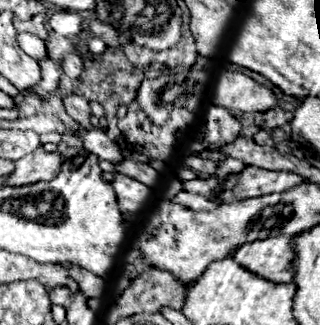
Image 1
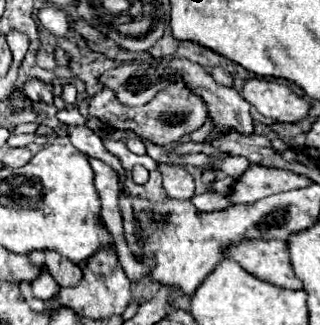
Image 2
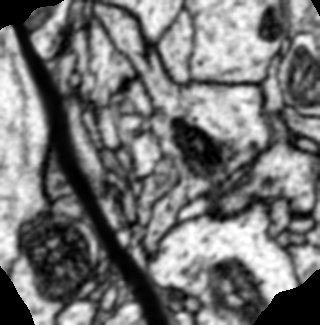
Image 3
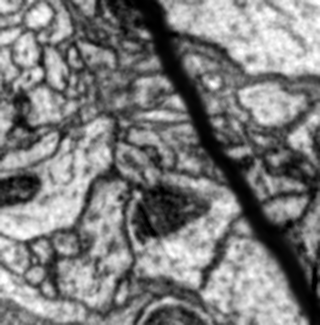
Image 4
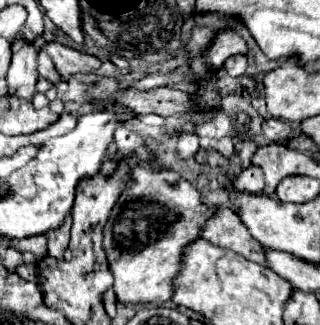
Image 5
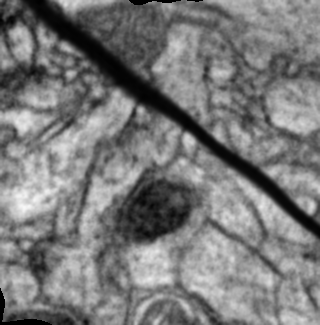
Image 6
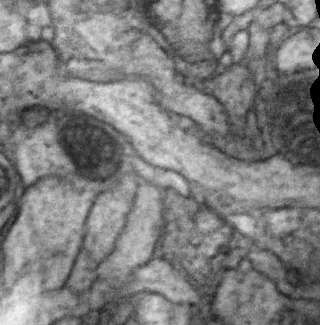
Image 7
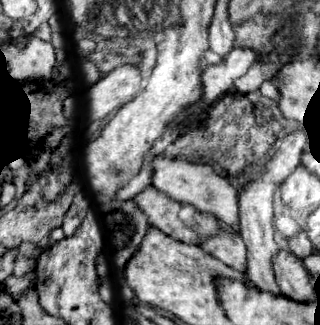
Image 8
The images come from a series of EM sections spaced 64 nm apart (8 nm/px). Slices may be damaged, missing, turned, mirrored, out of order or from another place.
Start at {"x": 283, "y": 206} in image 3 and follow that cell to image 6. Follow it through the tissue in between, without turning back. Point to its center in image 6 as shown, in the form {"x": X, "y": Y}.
{"x": 66, "y": 216}

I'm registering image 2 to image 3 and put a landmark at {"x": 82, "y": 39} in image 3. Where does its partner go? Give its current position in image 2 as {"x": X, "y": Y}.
{"x": 305, "y": 166}

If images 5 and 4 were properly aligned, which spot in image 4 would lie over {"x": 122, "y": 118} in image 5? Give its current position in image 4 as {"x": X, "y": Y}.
{"x": 134, "y": 114}

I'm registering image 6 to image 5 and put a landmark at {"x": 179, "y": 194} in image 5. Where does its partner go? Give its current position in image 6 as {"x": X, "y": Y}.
{"x": 195, "y": 177}

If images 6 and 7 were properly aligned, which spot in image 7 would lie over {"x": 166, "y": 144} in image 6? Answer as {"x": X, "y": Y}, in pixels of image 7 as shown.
{"x": 161, "y": 155}

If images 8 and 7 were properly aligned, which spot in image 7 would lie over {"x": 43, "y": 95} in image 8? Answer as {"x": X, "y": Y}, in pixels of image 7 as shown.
{"x": 204, "y": 12}

